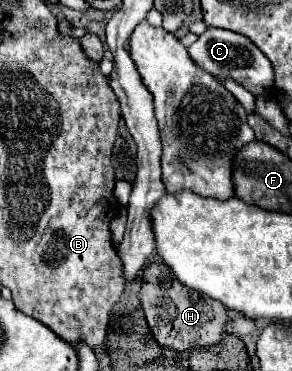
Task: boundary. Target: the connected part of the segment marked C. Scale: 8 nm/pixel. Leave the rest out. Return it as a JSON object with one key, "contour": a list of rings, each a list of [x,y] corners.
{"contour":[[[207,28],[195,44],[189,46],[189,56],[209,74],[215,78],[233,78],[237,80],[243,88],[247,88],[251,94],[269,94],[273,90],[273,76],[275,70],[271,68],[269,58],[245,36],[239,36],[237,32],[231,30],[221,30],[221,28]]]}

